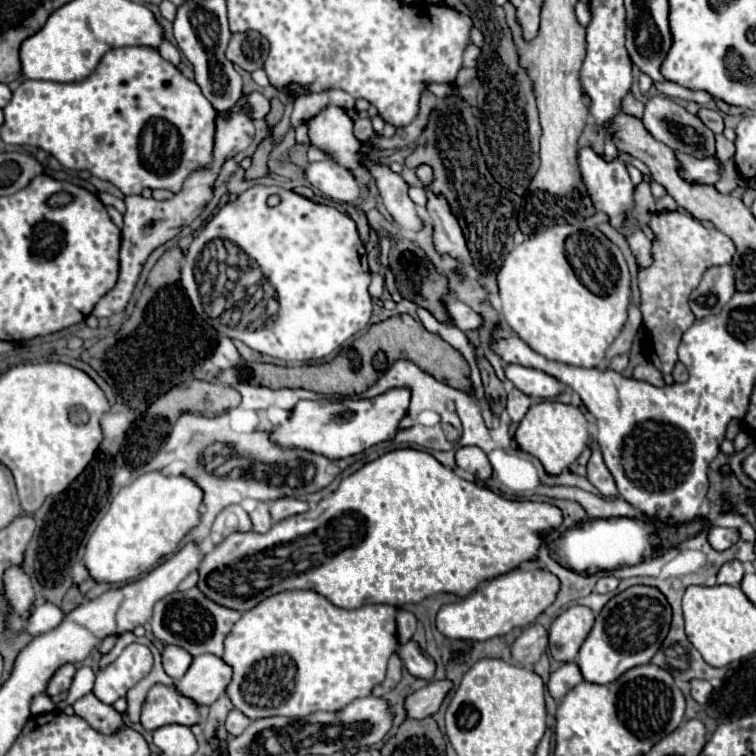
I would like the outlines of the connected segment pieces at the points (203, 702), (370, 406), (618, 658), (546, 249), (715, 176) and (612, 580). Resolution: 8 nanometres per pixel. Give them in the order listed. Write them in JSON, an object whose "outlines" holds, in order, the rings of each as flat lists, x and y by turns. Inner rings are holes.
{"outlines":[[[201,654,193,660,187,674,177,682,177,690,193,698,199,706,211,706,229,686,233,670,225,666,223,658,215,654]],[[393,388,381,396,369,400,353,400,353,404,339,404,341,400,301,400,291,410,287,422,271,430,269,440,283,448,299,448,327,456,329,460,347,458,359,454,373,444,391,440,397,432,401,418,409,408,411,392,407,388],[331,402,331,404,327,404]],[[631,586,619,596,611,598,595,618,595,626,579,650,577,666,581,668,583,678,593,684,609,684,633,666,647,664,661,648,661,642,669,632,669,624,671,608,657,588],[611,616,615,616,617,622,611,622]],[[551,226,533,234,513,248,497,276,503,320,537,354,569,366,601,368,605,350,619,336,627,322,631,302,631,276,621,250,597,228,587,226]],[[675,150,675,158,679,164,681,178,689,184,713,186,721,176,721,162,717,156,693,158,691,154,681,154,679,150]],[[601,576,599,582,597,582,597,586,595,586,595,592,599,592,599,594,615,592,617,586,619,586,619,582,621,582,621,580,615,578,615,576]]]}

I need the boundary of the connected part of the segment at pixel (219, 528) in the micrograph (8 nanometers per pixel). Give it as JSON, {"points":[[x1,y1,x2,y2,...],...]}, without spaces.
{"points":[[227,506,215,520,211,528,211,538,215,544,221,544,231,532,249,532,251,530,251,520,249,514,239,506]]}

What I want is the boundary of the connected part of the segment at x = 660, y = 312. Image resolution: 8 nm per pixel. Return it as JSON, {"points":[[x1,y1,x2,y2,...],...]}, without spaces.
{"points":[[657,212,651,218,651,228,657,234,653,242,655,262,639,270,639,290,641,290,641,312,645,326,645,354,663,372,669,374,677,364,677,348,681,344,681,334,695,322,689,310,689,294,701,282,701,274,713,266,729,264,735,254,735,244,717,228,703,226,689,212]]}

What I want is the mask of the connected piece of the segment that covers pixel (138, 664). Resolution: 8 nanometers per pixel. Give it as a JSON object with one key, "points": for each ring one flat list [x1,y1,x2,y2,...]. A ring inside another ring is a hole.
{"points":[[131,644,121,652,121,656,115,662,97,672,93,694,101,702,111,706,119,698,123,698,127,690,133,688,141,678,145,678,151,672,151,666,151,650,143,644]]}

